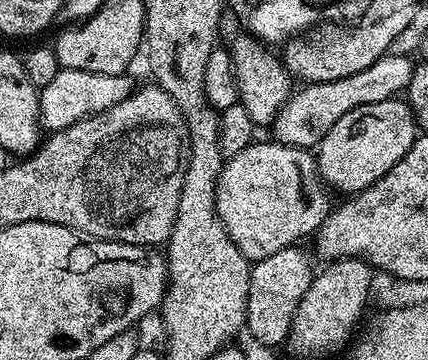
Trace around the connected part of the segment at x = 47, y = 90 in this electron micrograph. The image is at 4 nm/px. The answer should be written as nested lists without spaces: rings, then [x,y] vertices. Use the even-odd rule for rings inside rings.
[[[58,69],[55,80],[51,84],[40,87],[39,97],[41,100],[41,124],[46,131],[62,130],[71,128],[84,118],[90,118],[96,114],[107,112],[119,100],[127,100],[135,89],[132,73],[104,74],[103,72],[79,72],[78,70]]]

